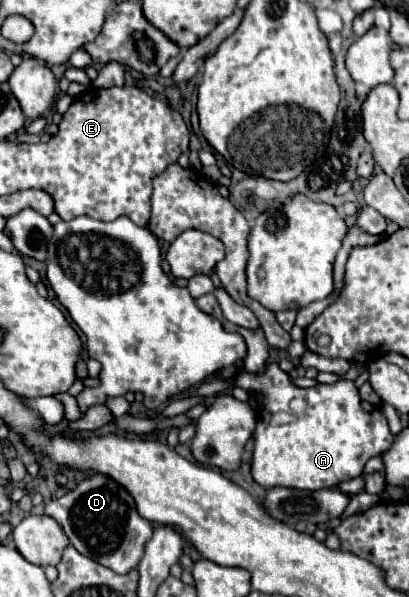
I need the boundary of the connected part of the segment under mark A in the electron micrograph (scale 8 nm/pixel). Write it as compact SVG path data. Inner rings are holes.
M271 362L261 374L239 372L235 384L261 398L259 420L253 432L255 450L251 476L263 488L285 486L313 492L335 488L341 482L361 476L369 458L379 456L393 446L387 418L377 406L361 400L359 390L351 380L315 386L323 390L305 390L295 386L291 376L283 372L279 364ZM293 400L305 402L299 412L291 410Z

